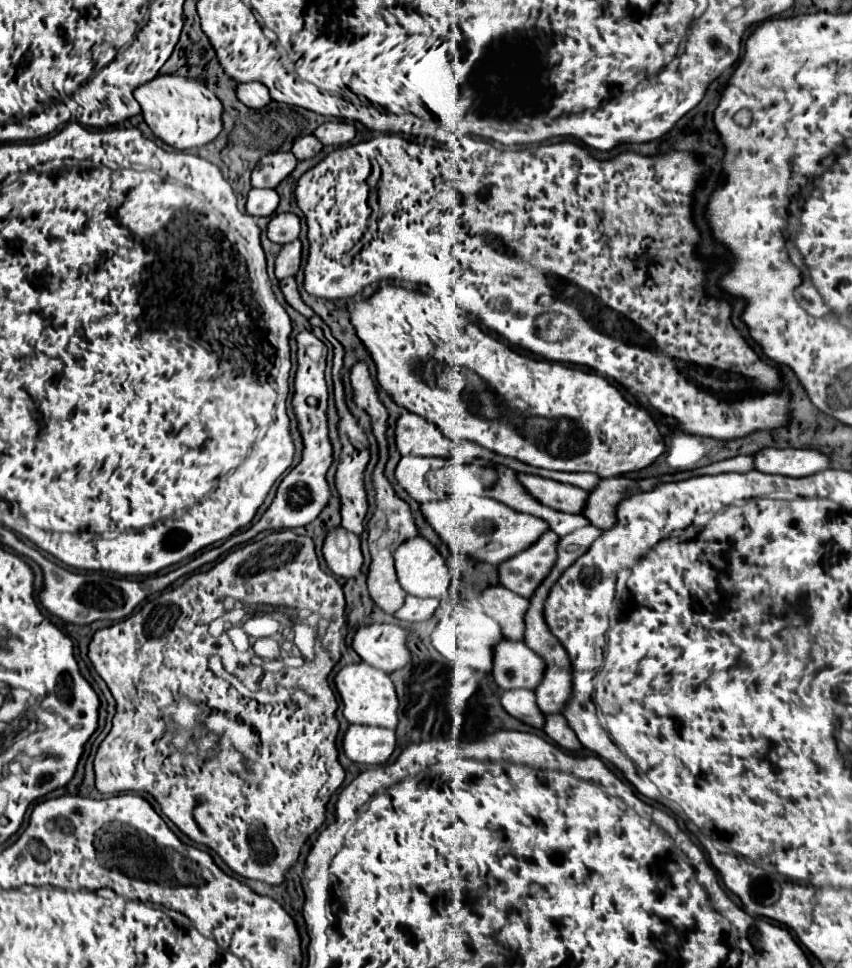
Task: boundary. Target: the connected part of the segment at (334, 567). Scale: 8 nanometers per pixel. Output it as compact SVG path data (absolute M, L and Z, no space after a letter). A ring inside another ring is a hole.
M336 528L326 536L324 542L324 558L334 576L340 578L356 578L364 564L364 556L360 550L360 538L344 528Z

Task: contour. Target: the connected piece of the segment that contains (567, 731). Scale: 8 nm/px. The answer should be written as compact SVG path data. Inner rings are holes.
M548 714L546 716L546 726L544 726L544 732L562 748L570 750L570 752L578 752L582 750L582 744L580 740L576 738L574 730L566 724L566 718L562 714Z

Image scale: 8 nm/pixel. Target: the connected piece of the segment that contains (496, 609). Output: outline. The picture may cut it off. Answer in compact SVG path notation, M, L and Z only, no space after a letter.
M494 586L482 592L480 602L484 606L484 612L502 626L502 634L508 640L522 642L522 632L526 630L526 622L522 620L522 616L526 616L526 604L530 604L528 598L522 598L508 588Z

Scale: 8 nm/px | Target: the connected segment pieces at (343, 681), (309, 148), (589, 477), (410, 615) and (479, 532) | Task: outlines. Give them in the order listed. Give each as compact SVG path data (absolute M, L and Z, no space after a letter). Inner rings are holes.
M350 664L344 666L336 676L336 688L344 702L344 716L350 724L366 724L366 726L382 726L388 730L396 730L398 726L398 696L396 686L390 676L378 668L370 668L370 664Z
M302 136L294 142L292 146L292 152L298 160L308 160L308 158L314 158L318 152L322 150L322 142L316 138L316 136Z
M538 468L536 474L550 478L550 480L566 482L566 484L572 484L572 486L580 486L580 488L586 488L586 490L594 490L594 484L598 484L602 480L600 476L594 476L592 472L554 472L554 470Z
M408 596L404 606L394 616L400 620L408 620L408 622L424 622L424 620L430 620L438 608L442 608L440 598Z
M488 496L426 502L420 508L428 524L442 536L452 552L470 554L472 558L488 564L510 560L510 556L516 556L522 552L522 548L530 548L530 544L534 544L534 540L538 540L538 536L550 528L544 520L538 520L538 516L514 512L504 504L498 504L498 500L490 500Z

